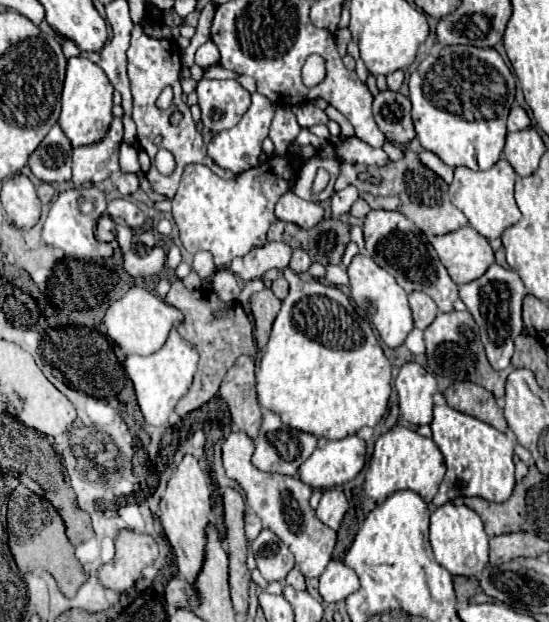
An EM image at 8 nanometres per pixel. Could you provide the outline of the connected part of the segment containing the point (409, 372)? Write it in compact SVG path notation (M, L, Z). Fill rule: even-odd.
M408 362L400 368L396 390L404 420L416 426L432 422L432 398L438 392L438 384L432 374L428 374L420 364Z

